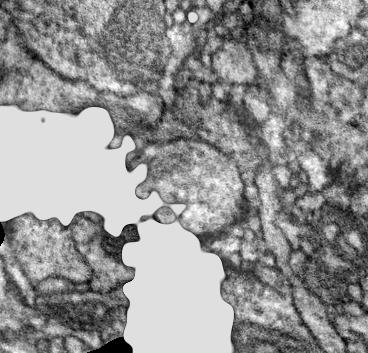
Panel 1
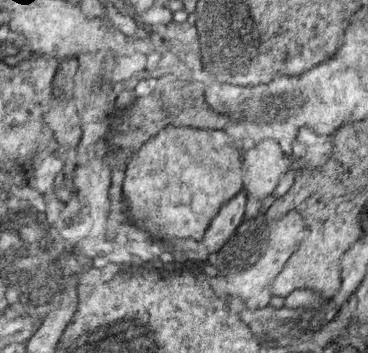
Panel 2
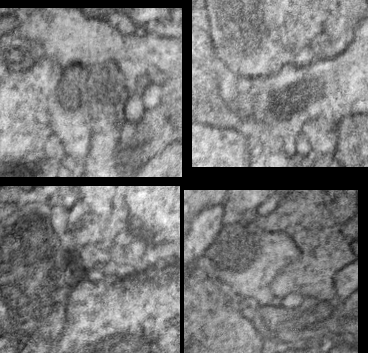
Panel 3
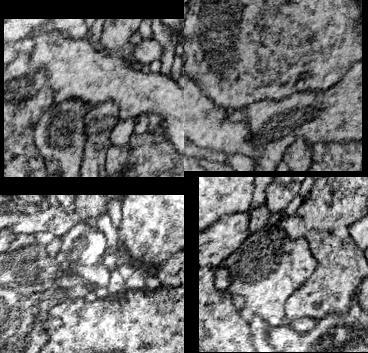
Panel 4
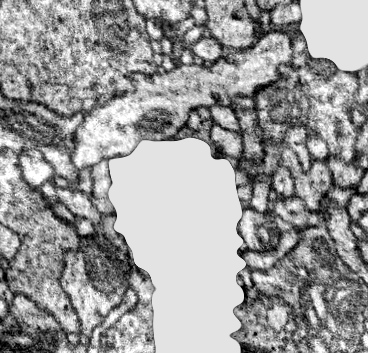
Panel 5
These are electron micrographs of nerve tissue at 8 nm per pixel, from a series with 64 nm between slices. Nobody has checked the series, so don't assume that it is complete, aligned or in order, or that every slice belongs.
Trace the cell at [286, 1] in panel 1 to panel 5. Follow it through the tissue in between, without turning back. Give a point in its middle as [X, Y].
[287, 16]

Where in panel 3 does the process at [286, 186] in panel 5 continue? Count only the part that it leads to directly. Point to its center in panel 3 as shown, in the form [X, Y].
[70, 116]

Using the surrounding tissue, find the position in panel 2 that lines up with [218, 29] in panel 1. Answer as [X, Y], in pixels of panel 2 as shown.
[138, 32]

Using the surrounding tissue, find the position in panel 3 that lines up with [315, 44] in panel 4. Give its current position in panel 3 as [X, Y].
[323, 3]

